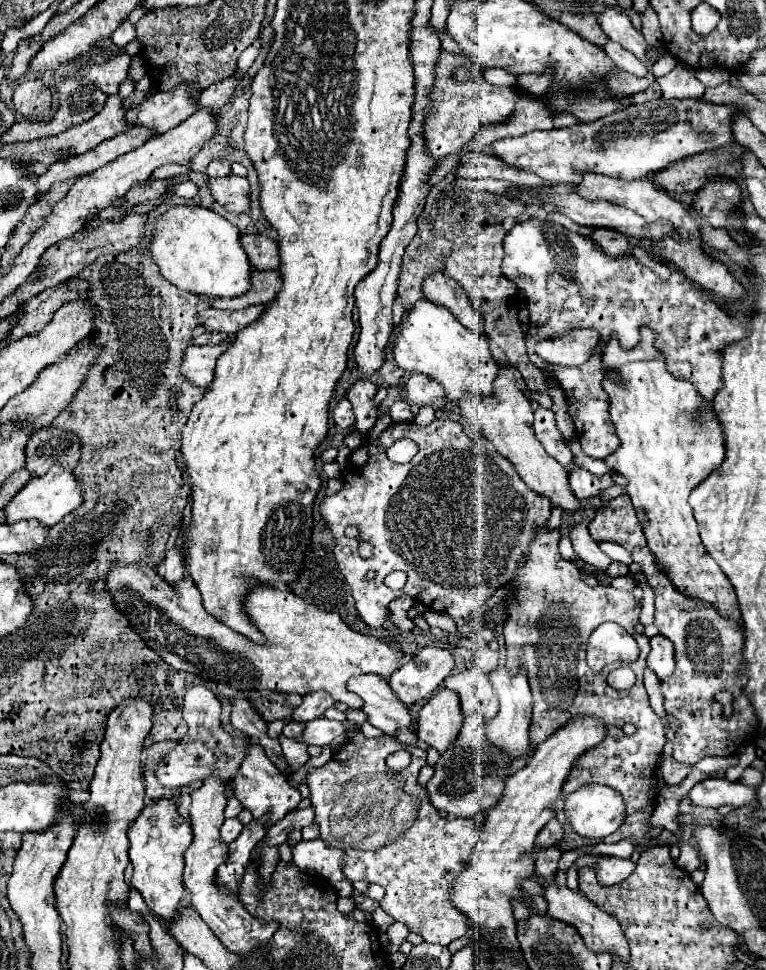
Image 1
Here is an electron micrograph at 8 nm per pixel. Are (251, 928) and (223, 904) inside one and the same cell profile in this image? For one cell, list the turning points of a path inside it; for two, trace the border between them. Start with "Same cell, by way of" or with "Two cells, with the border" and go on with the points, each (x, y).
Same cell, by way of (248, 920), (236, 905)

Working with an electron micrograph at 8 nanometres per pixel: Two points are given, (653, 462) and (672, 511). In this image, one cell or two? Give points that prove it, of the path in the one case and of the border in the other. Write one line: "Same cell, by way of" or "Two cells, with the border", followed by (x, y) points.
Same cell, by way of (663, 488), (669, 508)

